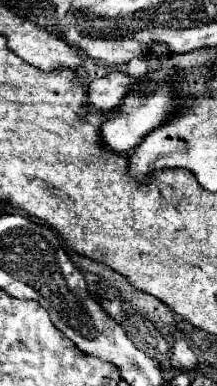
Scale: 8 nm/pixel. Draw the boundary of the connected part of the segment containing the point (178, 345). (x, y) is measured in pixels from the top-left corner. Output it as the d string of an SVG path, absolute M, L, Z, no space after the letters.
M175 338L171 364L177 370L191 370L191 368L197 366L197 356L193 354L193 350L189 348L189 344L187 344L185 338Z

